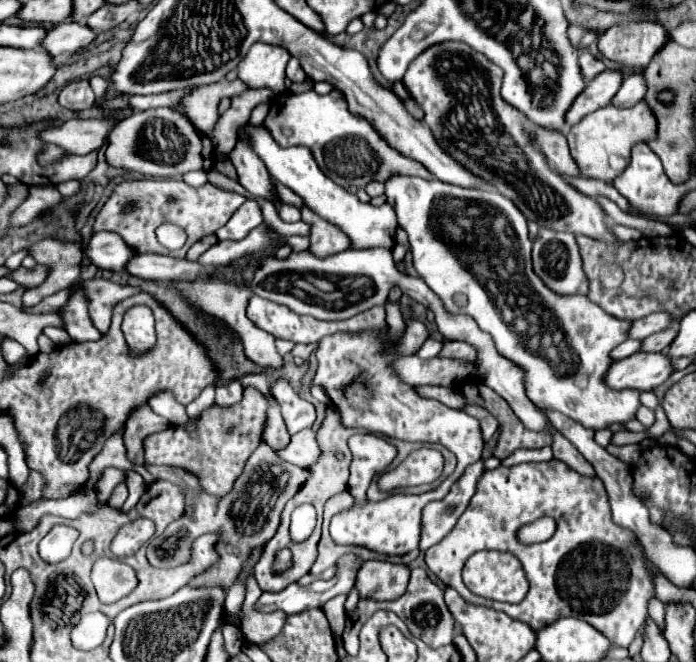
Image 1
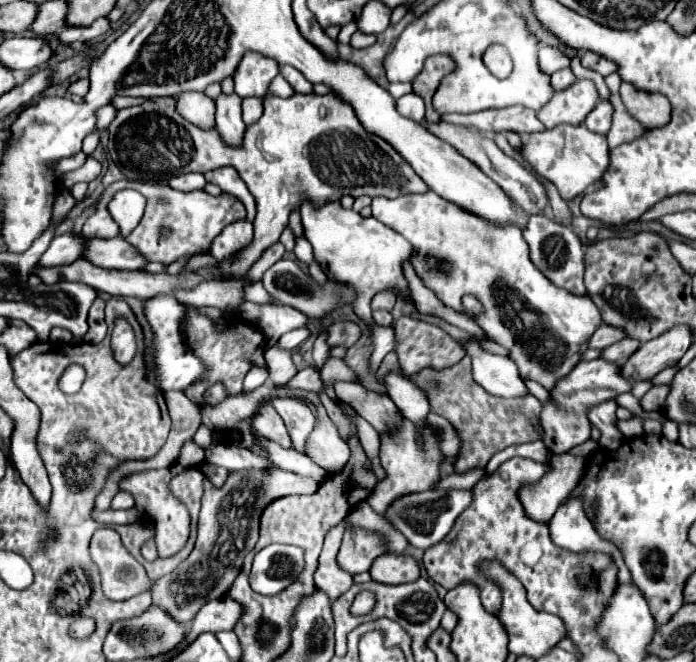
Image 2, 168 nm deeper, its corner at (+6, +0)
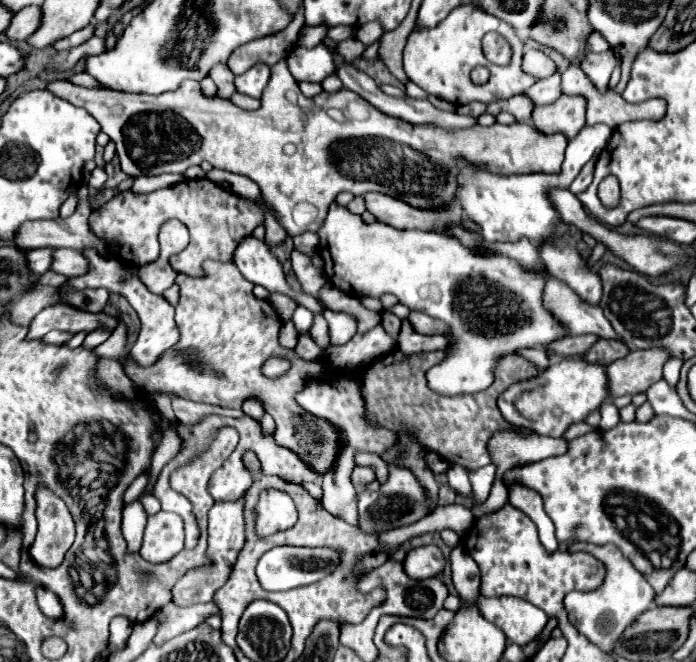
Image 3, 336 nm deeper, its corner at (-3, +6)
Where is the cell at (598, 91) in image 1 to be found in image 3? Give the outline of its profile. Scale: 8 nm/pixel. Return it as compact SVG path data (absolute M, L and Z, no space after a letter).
M560 96L552 104L536 106L532 112L532 124L540 132L564 132L572 138L586 124L586 102L582 96Z

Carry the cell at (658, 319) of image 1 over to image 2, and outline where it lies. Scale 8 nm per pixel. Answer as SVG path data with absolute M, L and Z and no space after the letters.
M601 324L595 334L589 338L589 348L607 348L611 346L611 342L619 342L623 340L623 330L615 330L613 326L607 326L607 324Z

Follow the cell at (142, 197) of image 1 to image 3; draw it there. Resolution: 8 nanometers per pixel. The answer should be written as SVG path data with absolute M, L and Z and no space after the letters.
M200 178L200 180L182 180L180 184L154 190L150 194L134 194L132 190L122 190L106 204L102 204L98 210L92 210L90 228L94 230L96 236L106 240L110 238L122 244L120 250L122 262L130 266L144 266L160 256L158 232L162 224L168 222L170 218L180 220L190 230L190 244L182 250L182 254L176 254L170 260L176 272L184 272L188 276L202 276L204 260L218 260L218 262L232 260L236 244L264 222L260 206L232 192L222 190L216 182L208 178Z

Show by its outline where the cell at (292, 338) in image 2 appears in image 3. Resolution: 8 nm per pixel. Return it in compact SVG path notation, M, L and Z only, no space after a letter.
M298 306L296 312L294 312L294 316L292 316L292 322L294 322L294 326L296 326L296 330L300 334L310 334L310 328L314 324L314 314L308 308Z

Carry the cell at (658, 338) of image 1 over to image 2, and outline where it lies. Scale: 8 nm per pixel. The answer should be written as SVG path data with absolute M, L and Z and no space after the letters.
M621 340L621 342L615 342L611 346L607 346L603 352L601 352L601 358L607 360L607 362L617 362L617 364L623 364L637 348L639 348L641 342L631 342L631 340Z

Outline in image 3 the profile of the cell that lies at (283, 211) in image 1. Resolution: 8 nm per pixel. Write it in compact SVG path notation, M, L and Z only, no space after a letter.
M298 250L292 252L292 268L294 268L294 274L300 280L302 288L308 294L312 294L312 296L316 296L318 290L328 282L326 276L324 276L324 272L320 272L318 268L314 268L312 262L310 262L310 258L306 254L298 252Z

